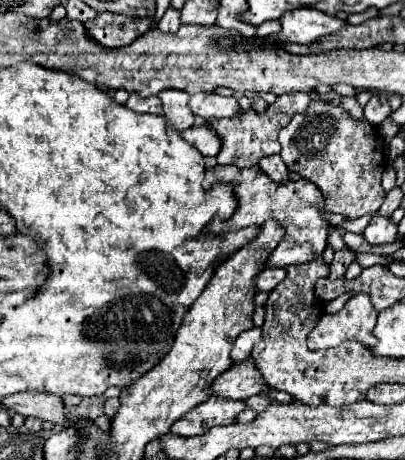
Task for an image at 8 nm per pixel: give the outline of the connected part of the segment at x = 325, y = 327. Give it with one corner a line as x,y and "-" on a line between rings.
364,294
352,296
344,308
336,314
324,314
308,337
311,350
334,348
340,342
354,338
364,346
376,344
372,328
376,324
378,310

